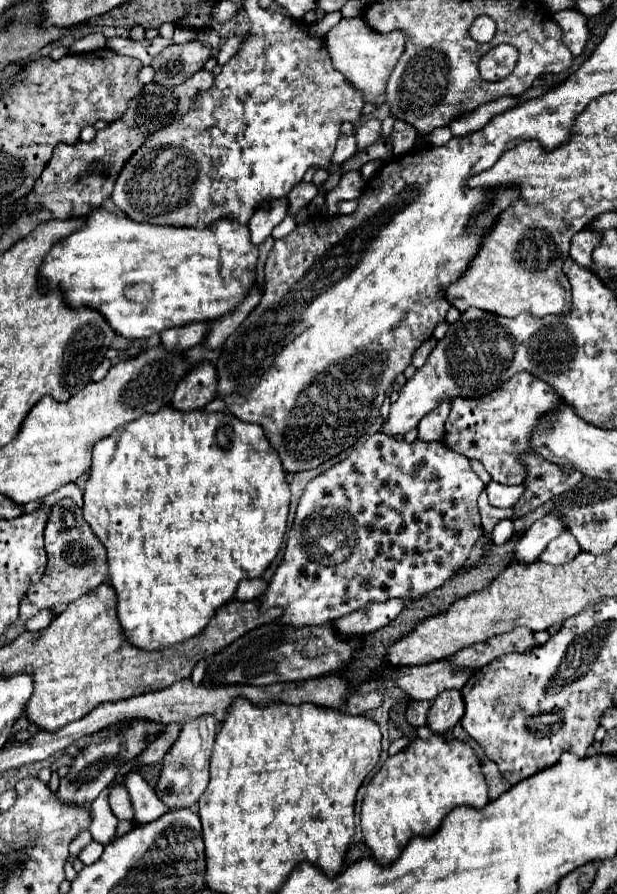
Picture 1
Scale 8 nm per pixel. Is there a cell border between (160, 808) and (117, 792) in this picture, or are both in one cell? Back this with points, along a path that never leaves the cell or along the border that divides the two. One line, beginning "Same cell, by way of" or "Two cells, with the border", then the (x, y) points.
Two cells, with the border (124, 784), (127, 788), (127, 791), (129, 792), (132, 805), (135, 811), (134, 823)

